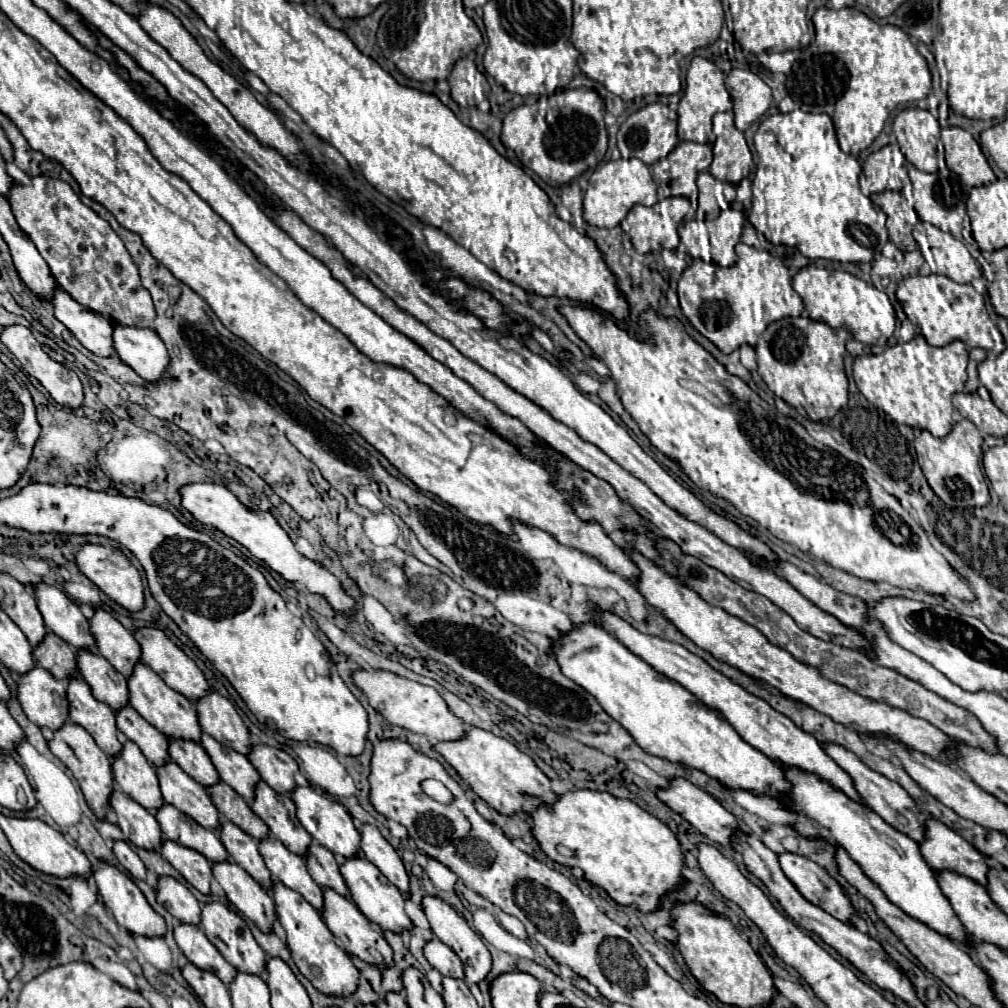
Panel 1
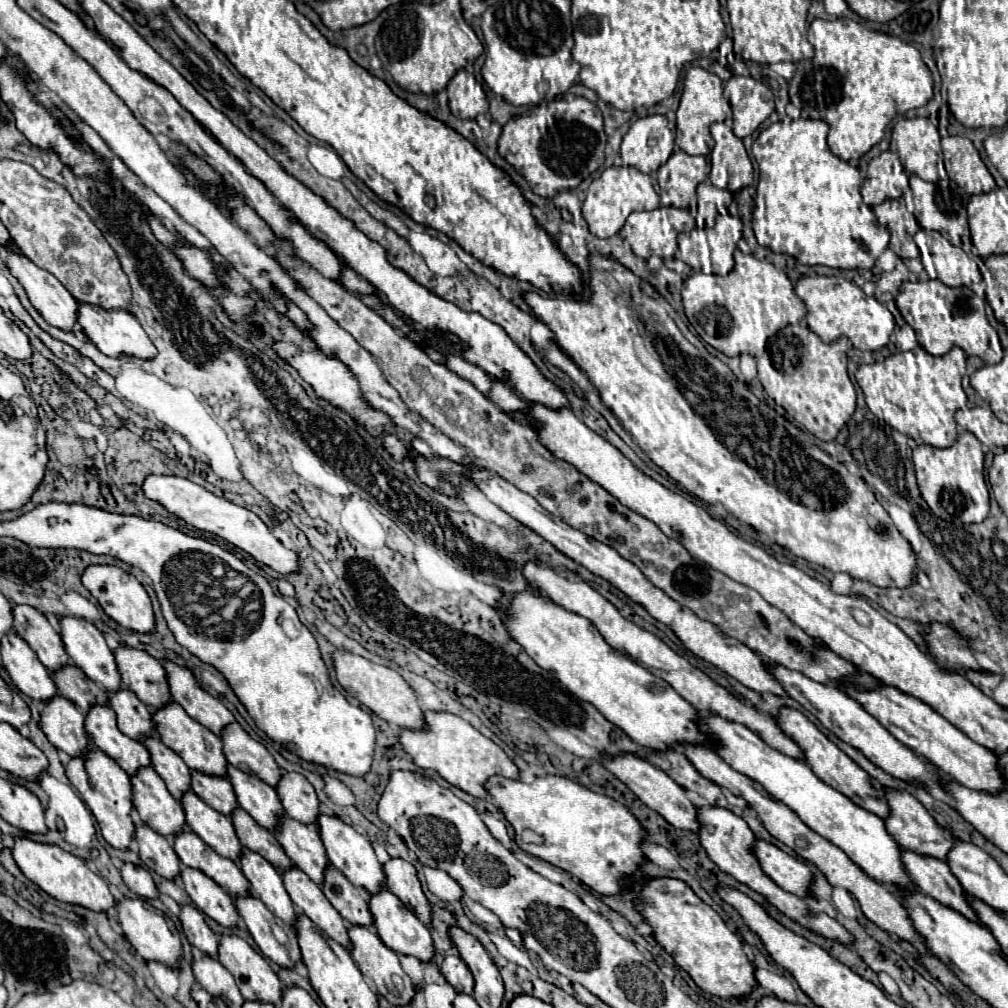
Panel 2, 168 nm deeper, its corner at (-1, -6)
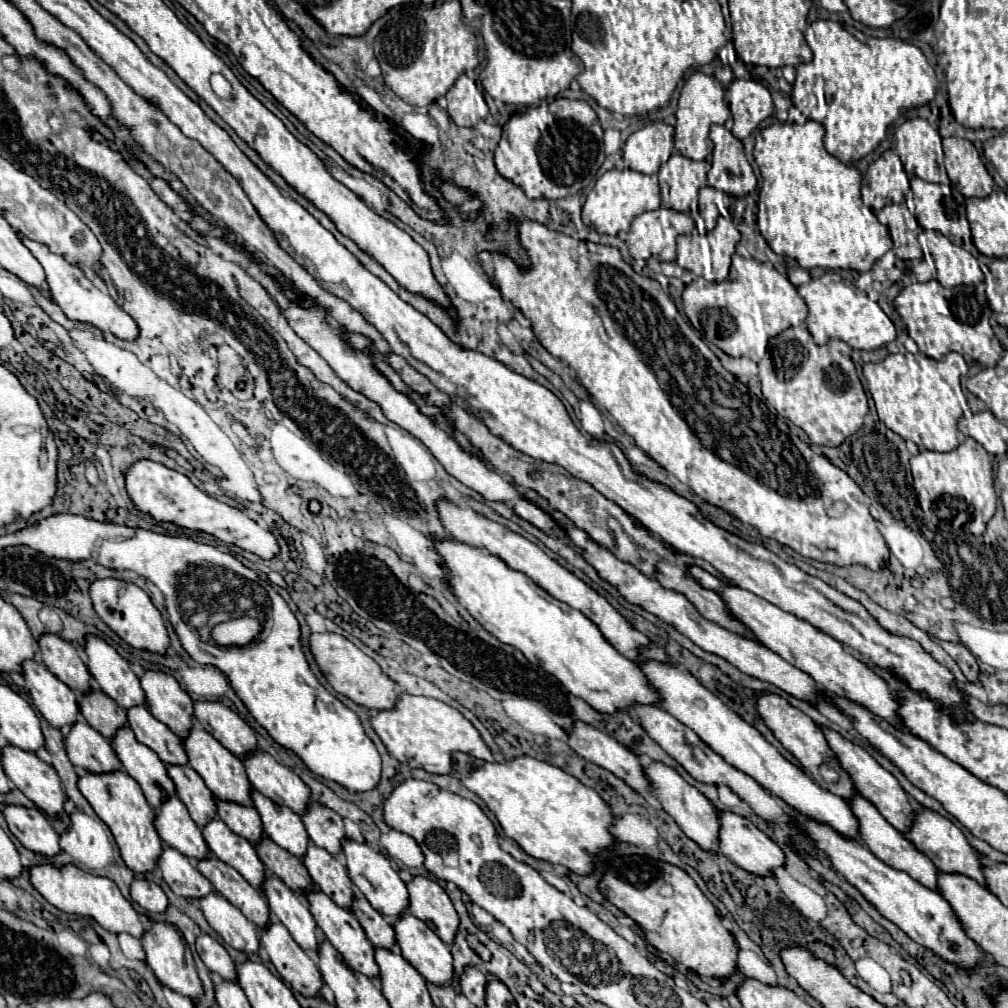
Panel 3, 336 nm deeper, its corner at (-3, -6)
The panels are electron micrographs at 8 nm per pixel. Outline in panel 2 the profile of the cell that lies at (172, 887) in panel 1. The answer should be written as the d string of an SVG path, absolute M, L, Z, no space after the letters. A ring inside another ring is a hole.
M181 906L181 924L191 946L199 948L207 956L217 956L219 940L207 926L203 914L193 906Z

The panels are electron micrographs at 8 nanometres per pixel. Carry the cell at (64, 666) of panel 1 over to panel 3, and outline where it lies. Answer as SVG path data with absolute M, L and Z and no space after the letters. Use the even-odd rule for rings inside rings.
M91 690L87 694L81 694L79 712L89 722L89 726L93 726L105 738L111 738L115 734L115 730L127 722L125 710L121 710L101 690Z

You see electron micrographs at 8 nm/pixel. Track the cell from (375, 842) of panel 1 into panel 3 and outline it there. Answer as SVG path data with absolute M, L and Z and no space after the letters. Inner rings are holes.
M413 876L407 882L409 906L407 912L421 918L447 946L453 944L459 918L447 892L425 876Z

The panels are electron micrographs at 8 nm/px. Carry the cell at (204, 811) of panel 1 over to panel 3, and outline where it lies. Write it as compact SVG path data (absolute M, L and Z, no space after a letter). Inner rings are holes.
M217 818L217 822L209 822L209 826L201 828L203 838L211 852L223 860L225 864L233 866L253 888L259 888L263 884L265 866L257 858L257 852L251 842L245 842L239 834L233 834L225 822Z

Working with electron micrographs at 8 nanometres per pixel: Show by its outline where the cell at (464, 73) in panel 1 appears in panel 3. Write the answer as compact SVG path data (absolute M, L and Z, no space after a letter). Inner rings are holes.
M461 74L455 80L451 90L447 92L447 100L449 116L455 120L457 126L475 126L489 114L489 106L483 98L483 92L467 74Z

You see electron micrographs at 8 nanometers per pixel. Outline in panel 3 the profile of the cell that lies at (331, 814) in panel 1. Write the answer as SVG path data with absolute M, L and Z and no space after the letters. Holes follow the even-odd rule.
M343 838L341 850L347 860L347 872L349 872L351 882L363 892L363 896L371 902L371 906L385 916L391 916L391 918L401 916L409 904L407 902L407 888L405 888L405 882L399 878L397 870L391 866L391 860L385 858L381 852L369 848L365 842L361 844L351 838Z

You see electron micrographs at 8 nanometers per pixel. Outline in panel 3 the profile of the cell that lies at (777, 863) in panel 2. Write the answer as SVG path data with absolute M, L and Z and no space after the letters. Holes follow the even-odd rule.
M721 812L721 832L719 832L719 848L721 854L737 862L743 870L749 870L751 874L769 874L773 876L775 868L785 866L785 854L783 850L757 826L753 826L747 818L737 816L733 812Z

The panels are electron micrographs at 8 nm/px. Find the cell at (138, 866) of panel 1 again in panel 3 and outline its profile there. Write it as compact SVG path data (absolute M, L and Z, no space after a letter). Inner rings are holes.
M135 878L131 882L131 898L149 912L163 912L167 908L167 896L165 892L147 878Z

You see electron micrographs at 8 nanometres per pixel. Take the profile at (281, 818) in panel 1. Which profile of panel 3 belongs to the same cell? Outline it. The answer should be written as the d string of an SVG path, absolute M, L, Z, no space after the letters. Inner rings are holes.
M309 842L307 852L303 856L303 864L319 890L323 890L341 908L351 906L353 888L343 860L335 858L325 848L319 848L313 842Z

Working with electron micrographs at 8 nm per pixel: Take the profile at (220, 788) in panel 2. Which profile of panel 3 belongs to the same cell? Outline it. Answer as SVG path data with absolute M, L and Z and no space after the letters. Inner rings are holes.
M217 798L217 816L239 836L255 844L263 836L261 818L253 806L241 806L237 802L225 802Z

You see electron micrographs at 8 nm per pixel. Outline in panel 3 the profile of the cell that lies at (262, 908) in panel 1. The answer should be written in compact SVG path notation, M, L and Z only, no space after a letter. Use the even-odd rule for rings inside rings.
M273 920L267 928L261 928L259 942L285 982L289 982L303 996L319 996L319 988L323 984L319 968L291 938L289 930L281 922Z

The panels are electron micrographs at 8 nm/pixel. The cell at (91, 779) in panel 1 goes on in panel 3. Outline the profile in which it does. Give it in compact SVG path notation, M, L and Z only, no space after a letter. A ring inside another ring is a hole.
M121 768L121 770L113 770L113 772L105 772L105 774L85 772L77 780L77 788L87 798L87 802L95 810L95 814L109 826L125 864L133 872L153 870L157 864L157 858L163 850L163 844L153 828L155 812L145 802L145 796L141 794L141 788L137 786L137 782L129 774L125 774L125 770Z

